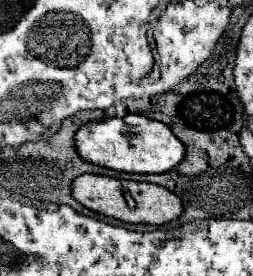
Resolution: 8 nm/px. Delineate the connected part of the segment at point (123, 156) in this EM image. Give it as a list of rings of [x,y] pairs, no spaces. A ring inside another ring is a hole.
[[[133,113],[121,119],[113,117],[101,123],[85,123],[75,135],[75,145],[85,161],[125,173],[165,173],[185,159],[185,145],[165,123]],[[129,131],[141,131],[141,135],[133,137]]]

